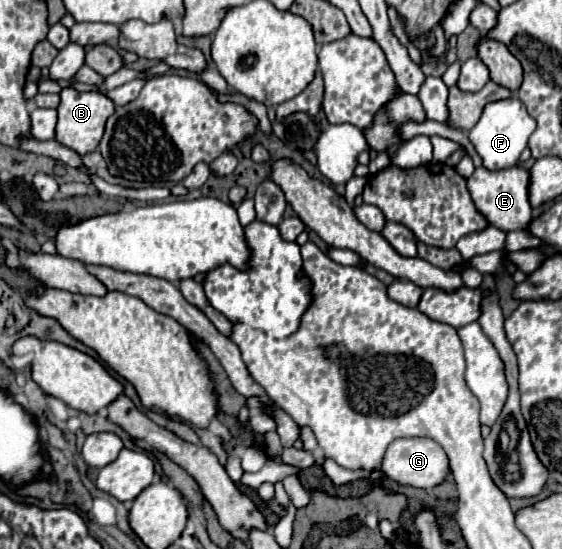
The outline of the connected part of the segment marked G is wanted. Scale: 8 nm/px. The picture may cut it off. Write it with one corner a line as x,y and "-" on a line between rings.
397,438
387,446
387,452
381,462
381,472
403,484
403,486
415,486
415,488
433,488
441,484
449,472
449,460
443,448
429,438

